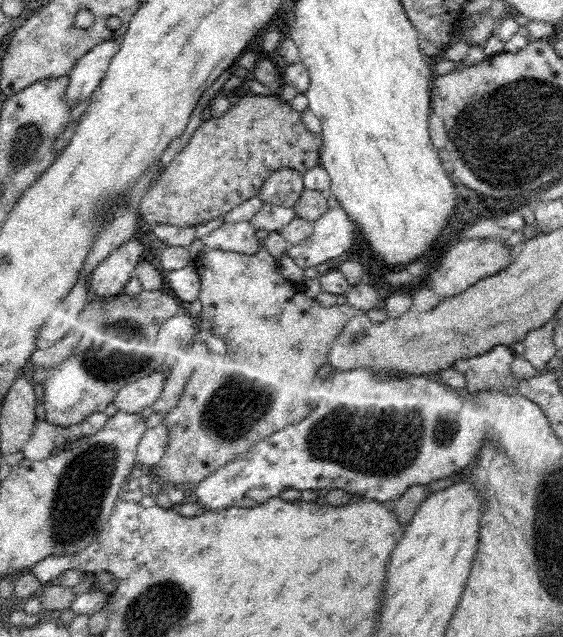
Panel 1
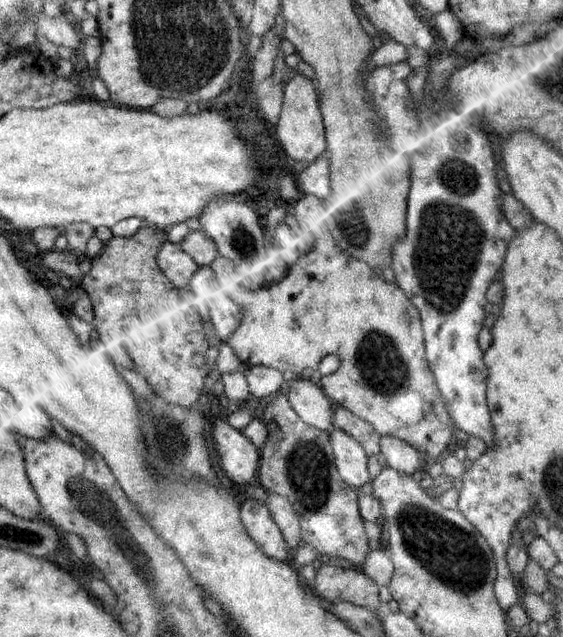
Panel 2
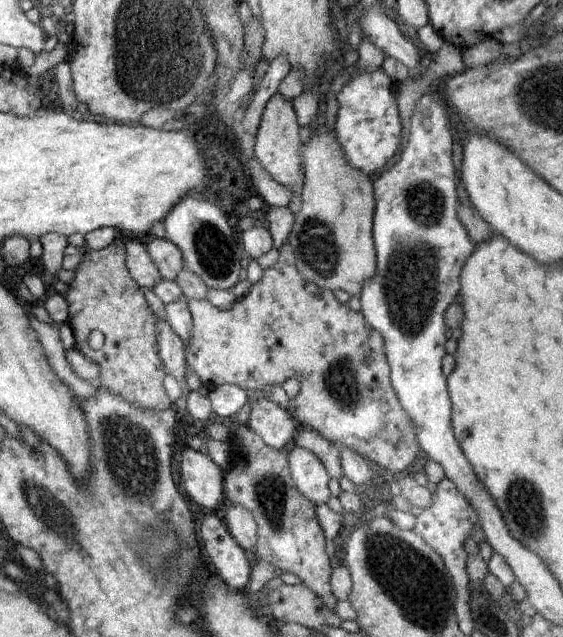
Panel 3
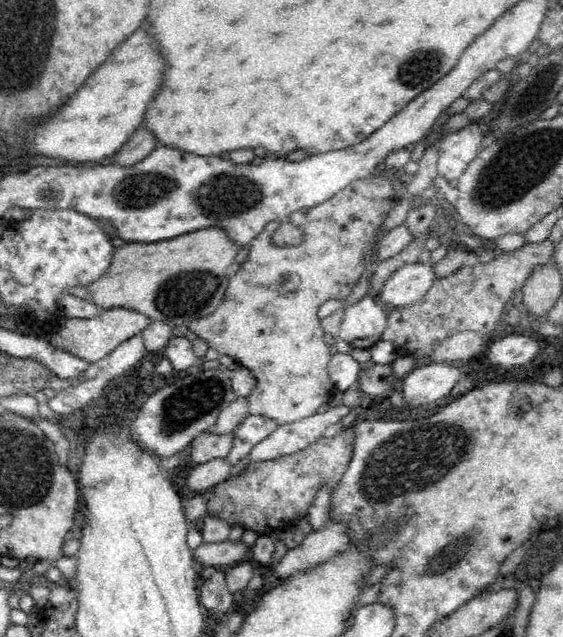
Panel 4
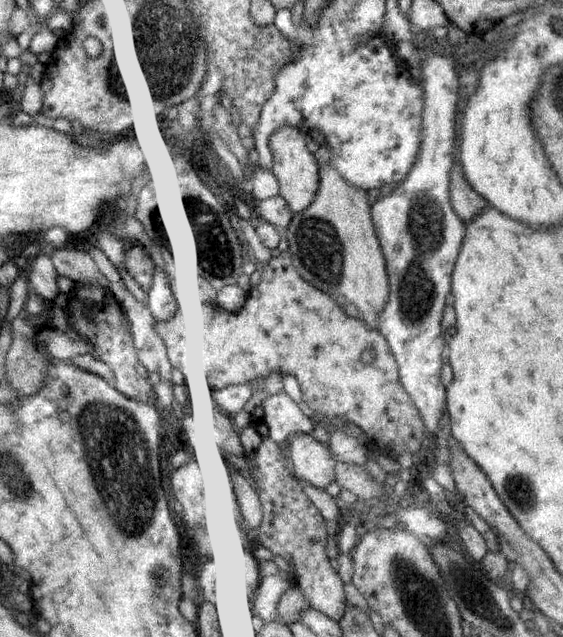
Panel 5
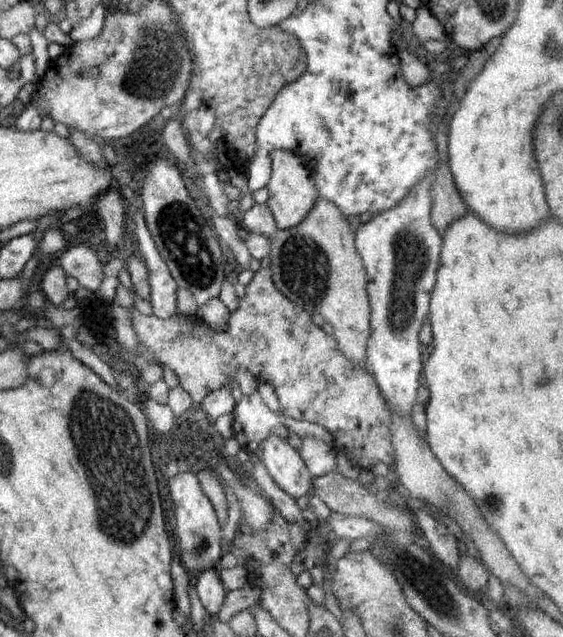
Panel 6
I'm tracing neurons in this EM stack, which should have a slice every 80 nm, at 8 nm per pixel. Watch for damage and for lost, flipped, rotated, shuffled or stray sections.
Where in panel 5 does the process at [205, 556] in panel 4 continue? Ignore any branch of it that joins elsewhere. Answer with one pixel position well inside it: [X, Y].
[43, 277]

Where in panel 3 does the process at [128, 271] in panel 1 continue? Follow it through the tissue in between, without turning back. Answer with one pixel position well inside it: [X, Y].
[204, 481]

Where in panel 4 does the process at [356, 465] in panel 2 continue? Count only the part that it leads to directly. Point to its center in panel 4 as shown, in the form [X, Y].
[405, 286]

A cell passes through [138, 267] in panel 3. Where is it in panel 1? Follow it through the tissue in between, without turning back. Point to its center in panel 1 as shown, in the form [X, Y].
[283, 188]

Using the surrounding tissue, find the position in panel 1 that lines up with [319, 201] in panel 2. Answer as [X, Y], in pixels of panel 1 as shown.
[381, 303]

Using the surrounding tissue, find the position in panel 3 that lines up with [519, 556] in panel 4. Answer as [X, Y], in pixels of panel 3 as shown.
[25, 560]

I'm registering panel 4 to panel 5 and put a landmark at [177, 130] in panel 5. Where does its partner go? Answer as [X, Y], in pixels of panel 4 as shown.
[81, 448]

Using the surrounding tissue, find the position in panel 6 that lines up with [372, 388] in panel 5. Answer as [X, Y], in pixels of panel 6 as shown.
[352, 403]

